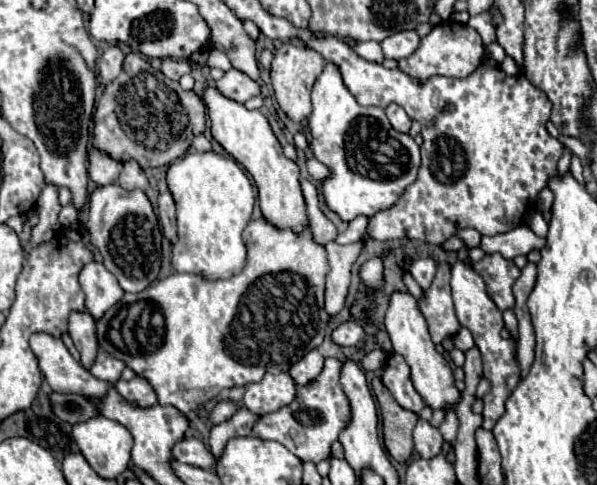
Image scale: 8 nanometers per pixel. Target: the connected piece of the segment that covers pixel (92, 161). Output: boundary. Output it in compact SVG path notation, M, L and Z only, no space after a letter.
M97 148L89 150L89 178L97 186L115 184L119 178L121 166L123 166L121 162L115 162L113 158L109 158L109 154L103 154L103 150L97 150Z

